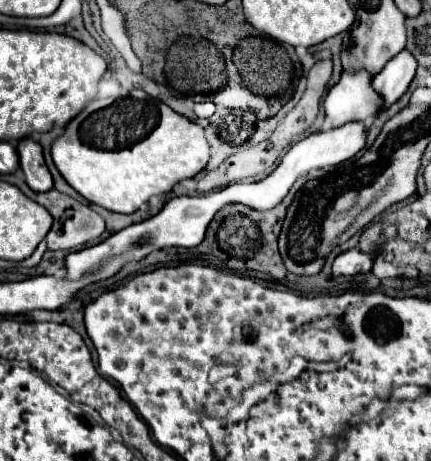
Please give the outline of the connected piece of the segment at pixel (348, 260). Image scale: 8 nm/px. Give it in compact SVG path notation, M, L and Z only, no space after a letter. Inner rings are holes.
M358 249L340 253L332 265L332 275L356 275L356 273L368 273L372 267L374 253L362 253Z

